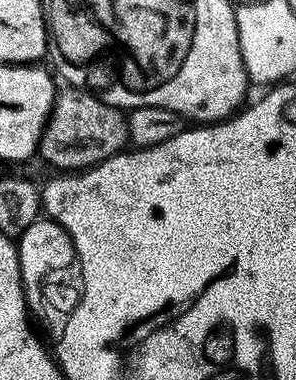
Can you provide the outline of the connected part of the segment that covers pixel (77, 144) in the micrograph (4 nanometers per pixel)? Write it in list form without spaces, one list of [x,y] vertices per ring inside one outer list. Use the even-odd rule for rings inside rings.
[[[67,87],[56,94],[55,103],[51,109],[51,115],[43,128],[43,136],[39,141],[38,154],[42,156],[54,170],[65,173],[73,173],[86,170],[95,166],[111,155],[118,154],[124,148],[127,138],[127,125],[124,114],[113,106],[109,106],[99,96],[83,88]]]

